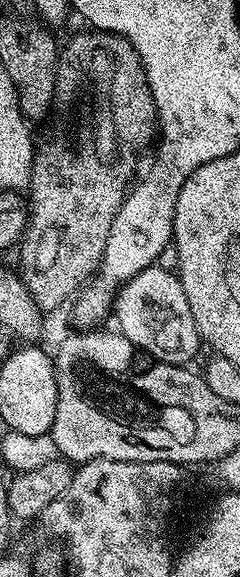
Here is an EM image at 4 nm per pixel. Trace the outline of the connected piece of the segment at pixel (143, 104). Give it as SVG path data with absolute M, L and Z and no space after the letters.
M87 31L70 37L65 44L63 41L59 49L54 98L47 121L48 140L40 145L37 143L30 157L32 173L26 185L28 225L18 244L18 275L45 314L51 314L64 303L67 305L97 275L100 263L104 261L106 238L110 238L114 214L118 214L133 179L136 155L151 140L153 143L158 132L154 98L134 46L112 32Z

